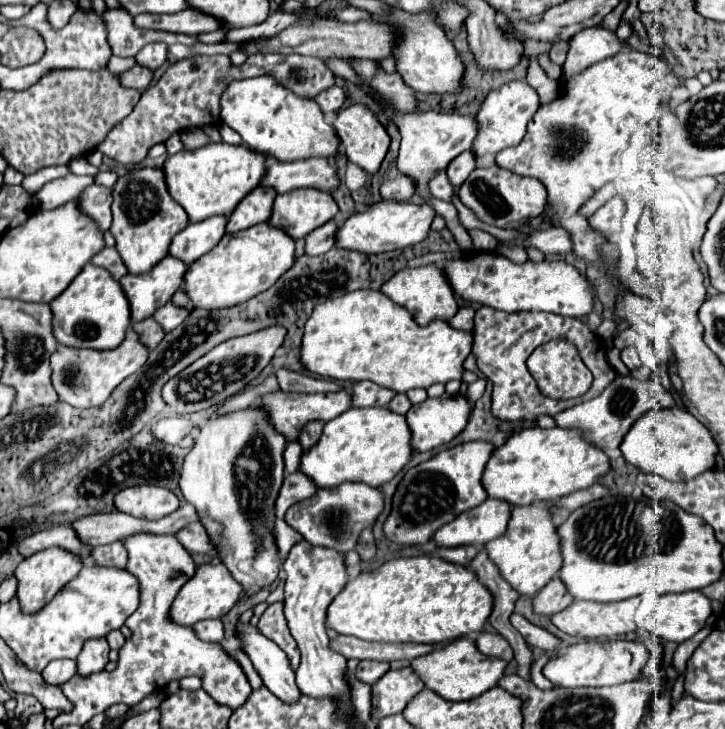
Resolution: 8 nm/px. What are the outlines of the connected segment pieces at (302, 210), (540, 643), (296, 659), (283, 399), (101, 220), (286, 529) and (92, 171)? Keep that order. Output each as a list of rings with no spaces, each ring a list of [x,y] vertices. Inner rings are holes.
[[[298,189],[276,197],[270,223],[284,229],[292,239],[302,239],[336,215],[338,205],[330,193]]]
[[[512,613],[510,617],[510,623],[520,631],[520,635],[526,639],[526,643],[530,647],[538,647],[542,651],[546,651],[546,657],[550,657],[558,645],[560,645],[560,639],[552,633],[548,633],[546,629],[538,627],[538,625],[532,625],[526,617],[522,617],[520,613]]]
[[[274,603],[274,605],[270,605],[266,609],[266,613],[260,617],[258,629],[262,631],[262,635],[272,639],[288,655],[290,663],[298,669],[298,665],[300,665],[300,649],[296,647],[296,641],[288,633],[286,619],[284,619],[284,613],[282,613],[282,603]]]
[[[276,391],[276,393],[266,393],[262,397],[262,403],[258,405],[266,415],[270,425],[284,435],[286,443],[296,441],[302,427],[310,421],[330,421],[334,417],[338,417],[340,413],[344,413],[350,407],[350,393],[348,391],[340,391],[340,393],[284,393],[284,391]]]
[[[92,183],[90,187],[84,189],[84,193],[80,195],[80,209],[92,217],[98,227],[102,231],[108,231],[112,225],[112,213],[110,213],[110,205],[112,205],[112,189]]]
[[[276,519],[276,535],[278,535],[278,547],[282,551],[282,557],[286,557],[290,549],[302,541],[302,535],[298,535],[298,531],[294,531],[284,519]]]
[[[86,155],[72,157],[68,165],[70,165],[72,173],[76,173],[76,175],[96,175],[96,173],[98,173],[98,167],[92,167],[92,165],[86,161]]]

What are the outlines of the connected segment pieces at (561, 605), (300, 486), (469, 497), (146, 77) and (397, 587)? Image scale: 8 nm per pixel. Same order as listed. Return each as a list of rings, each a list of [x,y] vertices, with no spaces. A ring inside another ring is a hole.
[[[554,575],[554,579],[550,579],[550,583],[542,587],[538,595],[534,595],[534,611],[540,615],[554,615],[566,609],[572,601],[574,597],[566,591],[566,585],[562,583],[562,579]]]
[[[298,471],[294,475],[286,475],[282,491],[278,495],[278,503],[276,503],[276,517],[284,517],[286,511],[294,503],[300,503],[300,501],[312,497],[316,491],[318,491],[318,487],[314,485],[314,481],[308,475],[304,475],[302,471]]]
[[[468,441],[452,449],[444,449],[432,459],[408,469],[396,489],[392,513],[384,523],[386,537],[404,545],[426,543],[428,539],[432,539],[438,527],[458,517],[462,511],[484,503],[488,499],[488,493],[482,485],[482,473],[492,451],[494,445],[488,441]]]
[[[132,67],[124,73],[120,73],[120,83],[122,87],[132,87],[138,91],[144,91],[152,81],[152,71],[146,71],[144,67]]]
[[[418,555],[418,557],[396,557],[380,565],[370,573],[360,573],[348,587],[334,599],[328,607],[326,625],[342,635],[354,635],[366,641],[396,643],[412,641],[424,645],[448,643],[458,637],[468,635],[470,631],[482,631],[482,625],[492,613],[492,593],[478,581],[474,571],[462,565],[452,565],[440,557]]]

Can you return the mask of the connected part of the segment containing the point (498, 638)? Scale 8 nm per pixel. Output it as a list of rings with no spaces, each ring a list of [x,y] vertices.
[[[482,631],[480,637],[476,639],[476,647],[484,655],[490,655],[490,657],[502,657],[504,661],[512,661],[514,659],[514,651],[512,651],[510,643],[500,633]]]

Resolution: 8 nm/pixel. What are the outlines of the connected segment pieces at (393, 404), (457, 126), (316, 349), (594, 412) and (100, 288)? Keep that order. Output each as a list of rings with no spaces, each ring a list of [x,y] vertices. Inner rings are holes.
[[[394,395],[392,401],[388,403],[388,407],[394,409],[394,413],[400,413],[400,415],[406,415],[408,409],[410,409],[410,405],[412,405],[412,403],[408,401],[406,395]]]
[[[414,111],[414,113],[396,113],[394,123],[400,129],[402,141],[400,141],[400,151],[398,151],[398,159],[396,159],[396,169],[410,177],[414,181],[416,187],[416,195],[420,195],[426,203],[432,205],[432,209],[444,217],[446,227],[450,229],[450,233],[454,235],[456,245],[462,249],[462,253],[470,253],[472,247],[472,237],[470,233],[462,227],[460,219],[458,219],[458,211],[456,207],[452,207],[446,201],[436,199],[430,189],[428,183],[430,179],[434,179],[442,169],[448,167],[448,163],[458,157],[462,151],[468,151],[472,147],[474,135],[478,133],[478,123],[474,117],[464,117],[458,113],[440,113],[440,111]]]
[[[372,289],[346,293],[314,307],[304,327],[300,363],[314,375],[340,381],[372,381],[396,393],[428,389],[432,383],[462,379],[464,359],[472,351],[472,333],[456,331],[446,321],[418,327],[412,315]]]
[[[632,375],[626,377],[616,377],[598,397],[578,403],[562,413],[558,413],[554,419],[558,423],[558,427],[580,427],[584,431],[584,435],[596,445],[602,447],[604,451],[612,451],[616,449],[624,435],[630,431],[630,427],[634,425],[636,419],[640,419],[644,413],[652,411],[652,409],[666,409],[666,407],[676,407],[676,401],[672,397],[672,393],[668,389],[664,389],[660,385],[660,381],[650,379],[636,379]]]
[[[92,263],[82,267],[74,283],[70,283],[70,287],[66,287],[66,291],[54,303],[50,303],[50,307],[54,313],[54,335],[58,343],[66,347],[114,349],[124,341],[126,331],[132,325],[128,299],[120,283],[114,281],[104,267]]]

